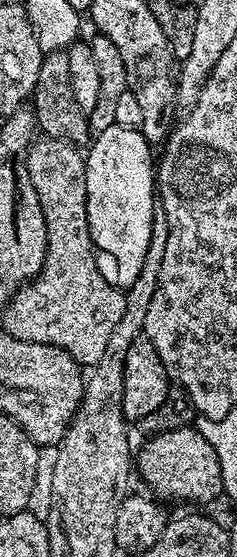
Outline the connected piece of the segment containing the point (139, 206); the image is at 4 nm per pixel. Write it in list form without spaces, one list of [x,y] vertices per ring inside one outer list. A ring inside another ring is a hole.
[[[123,125],[111,127],[95,136],[86,151],[86,213],[92,246],[96,249],[96,264],[102,277],[121,289],[130,288],[134,281],[138,281],[138,273],[142,273],[142,265],[146,261],[146,249],[150,249],[152,215],[158,209],[157,172],[152,151],[143,130],[136,128],[135,131]]]

